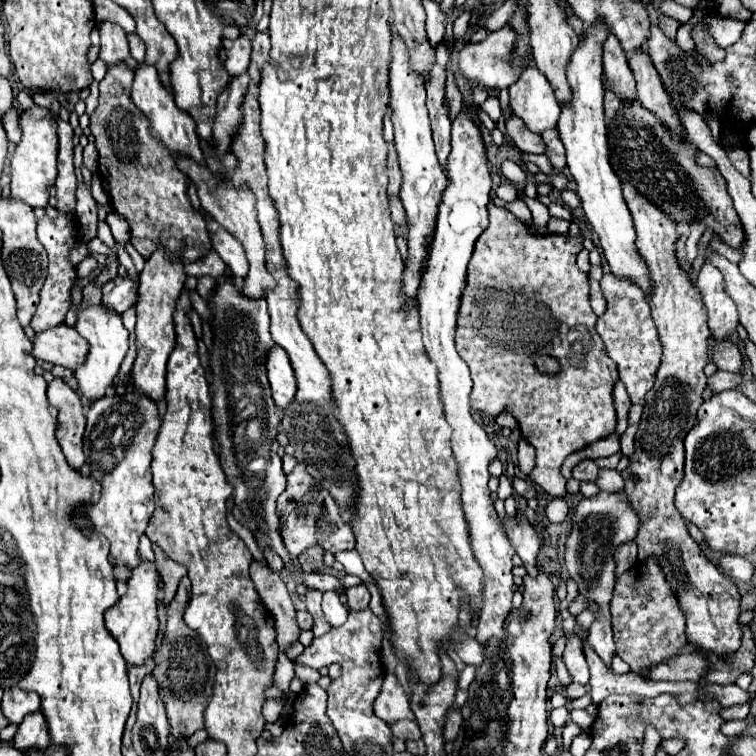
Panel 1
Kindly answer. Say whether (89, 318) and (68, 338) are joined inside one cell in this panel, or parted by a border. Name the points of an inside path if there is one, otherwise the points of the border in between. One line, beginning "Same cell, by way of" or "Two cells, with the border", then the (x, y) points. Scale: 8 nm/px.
Two cells, with the border (73, 370), (77, 369), (84, 362), (84, 359), (88, 354), (87, 341), (83, 340), (83, 337), (78, 333), (78, 331), (76, 331), (75, 328)

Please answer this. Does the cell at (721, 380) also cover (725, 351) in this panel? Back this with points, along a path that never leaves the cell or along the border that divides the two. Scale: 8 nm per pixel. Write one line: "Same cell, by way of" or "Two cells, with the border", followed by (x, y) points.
Two cells, with the border (718, 369), (736, 373), (741, 372)

